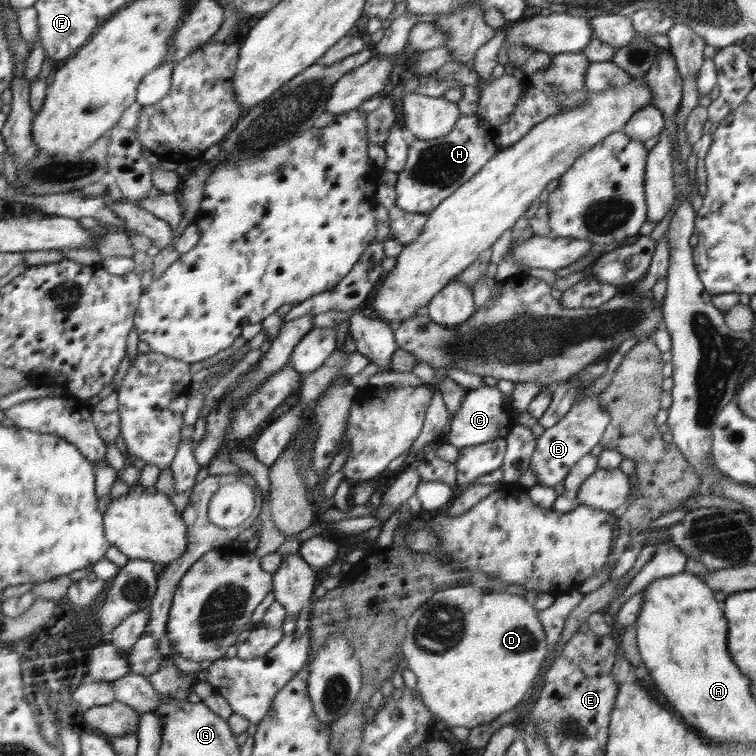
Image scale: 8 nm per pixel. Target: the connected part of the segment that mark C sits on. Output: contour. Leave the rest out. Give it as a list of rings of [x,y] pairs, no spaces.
[[[485,384],[483,388],[469,390],[468,396],[462,402],[462,408],[454,414],[451,419],[450,434],[448,434],[448,444],[456,446],[458,449],[482,444],[495,440],[496,438],[505,439],[511,425],[511,410],[503,407],[503,393],[497,387],[490,387]]]

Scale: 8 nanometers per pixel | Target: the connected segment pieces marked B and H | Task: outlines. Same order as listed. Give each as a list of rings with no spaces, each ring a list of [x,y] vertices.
[[[591,384],[581,385],[570,412],[566,412],[555,426],[546,429],[538,438],[529,466],[530,472],[536,476],[536,485],[544,484],[547,487],[554,487],[560,484],[569,476],[574,464],[577,464],[584,456],[590,455],[590,450],[600,444],[602,436],[605,435],[605,429],[609,427],[609,421],[612,418],[598,405],[599,394],[581,399],[584,390],[588,389]]]
[[[477,114],[461,115],[453,130],[441,138],[427,142],[410,138],[408,159],[405,168],[398,173],[394,186],[397,194],[396,207],[410,213],[430,214],[501,151],[499,142],[497,127]]]

